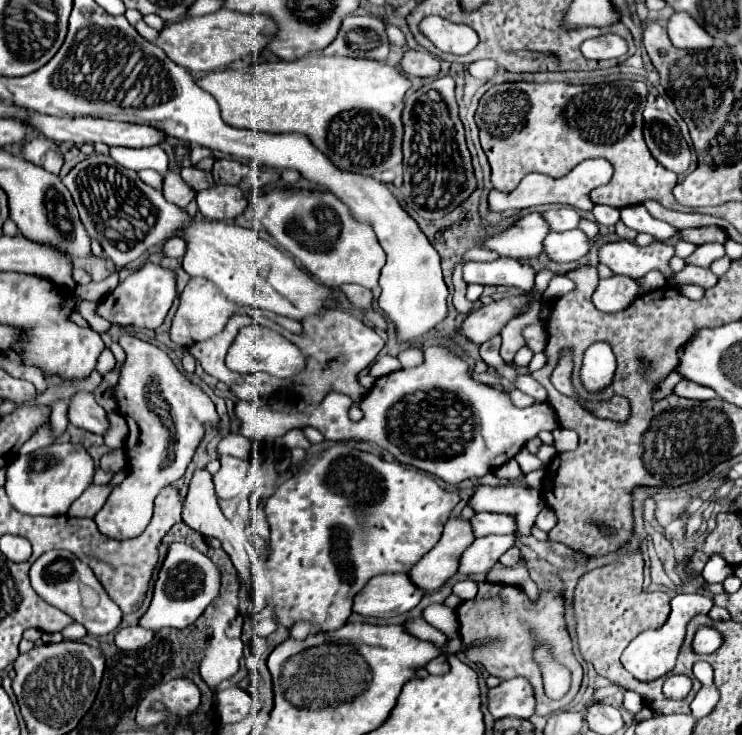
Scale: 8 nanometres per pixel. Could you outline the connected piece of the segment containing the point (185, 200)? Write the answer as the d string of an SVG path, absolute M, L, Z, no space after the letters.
M168 170L164 176L163 194L169 202L180 207L186 207L192 199L196 198L197 192L185 183L182 176Z

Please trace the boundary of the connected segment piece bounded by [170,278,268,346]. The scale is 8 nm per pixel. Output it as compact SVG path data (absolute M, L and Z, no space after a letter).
M192 278L186 284L184 292L180 294L180 306L178 306L172 326L170 326L170 338L178 346L188 346L194 342L210 340L224 330L224 326L232 314L250 314L252 318L268 316L262 310L256 310L250 306L240 306L236 302L226 302L226 298L218 292L218 288L210 288L210 282L206 278Z

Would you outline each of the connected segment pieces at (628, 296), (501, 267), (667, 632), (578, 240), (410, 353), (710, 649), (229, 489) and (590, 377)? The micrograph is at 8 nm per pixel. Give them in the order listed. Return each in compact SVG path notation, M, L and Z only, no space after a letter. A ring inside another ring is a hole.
M614 274L600 280L594 292L594 306L602 312L618 312L626 308L638 294L638 284L626 274Z
M498 258L492 262L466 262L464 280L468 284L492 284L492 286L514 286L528 292L534 286L536 272L512 258Z
M676 594L672 598L670 606L672 606L672 612L670 612L666 624L658 630L658 636L648 636L648 632L642 632L638 638L634 638L630 642L630 646L622 654L622 664L626 666L626 670L630 674L634 674L642 682L656 680L656 678L668 674L674 668L678 650L680 650L682 640L684 640L684 634L686 634L688 620L692 616L696 616L696 614L708 614L714 604L712 604L712 598L702 596L702 594Z
M568 230L568 232L552 232L542 242L542 252L554 260L554 262L572 262L584 256L590 248L588 238L580 230Z
M408 348L408 350L402 350L398 354L398 360L400 360L402 368L416 368L416 366L422 364L424 354L422 354L420 348Z
M700 626L695 634L692 647L696 654L714 654L722 646L722 634L710 626Z
M220 458L222 468L214 474L214 486L216 486L216 494L222 500L234 498L240 494L242 486L244 486L244 478L246 478L246 470L248 470L248 462L240 460L240 458Z
M594 342L586 348L580 380L589 392L596 394L608 388L614 380L614 370L616 370L616 360L608 344Z

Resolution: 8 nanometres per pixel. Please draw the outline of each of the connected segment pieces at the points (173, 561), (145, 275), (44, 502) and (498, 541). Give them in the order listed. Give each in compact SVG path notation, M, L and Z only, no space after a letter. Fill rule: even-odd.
M170 544L168 554L158 570L152 602L144 612L144 616L138 620L138 624L150 630L186 628L218 596L218 590L220 590L220 572L210 558L204 558L198 550L190 548L188 544Z
M146 264L138 272L130 274L124 282L120 282L116 286L116 290L110 296L106 296L104 302L100 302L100 308L96 308L96 314L116 326L124 326L124 328L134 326L134 328L156 330L158 326L162 326L162 322L178 294L176 288L172 288L174 276L176 276L176 272L172 268Z
M50 444L30 454L20 454L6 468L6 494L18 512L30 516L60 516L92 484L94 460L80 444Z
M484 536L484 538L476 538L462 554L460 558L460 566L458 572L460 574L480 574L480 572L488 572L498 558L514 544L516 536Z

